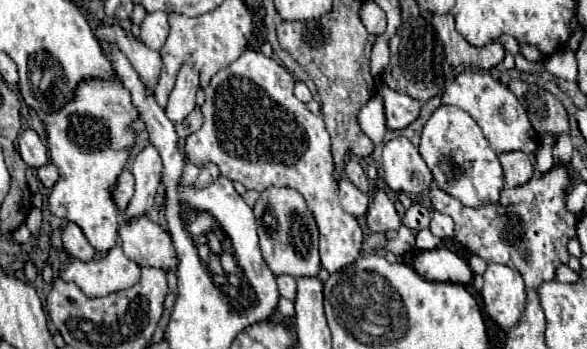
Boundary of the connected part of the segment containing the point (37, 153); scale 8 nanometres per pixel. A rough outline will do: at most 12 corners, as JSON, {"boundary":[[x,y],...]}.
{"boundary":[[35,130],[19,136],[19,154],[31,168],[49,162]]}

